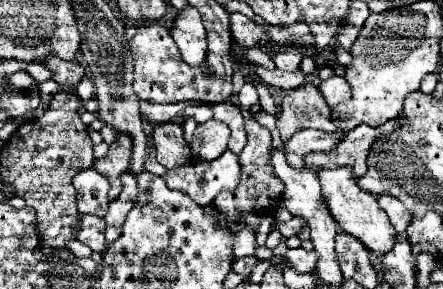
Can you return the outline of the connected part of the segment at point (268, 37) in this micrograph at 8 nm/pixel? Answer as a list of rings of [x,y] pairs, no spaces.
[[[302,21],[288,27],[262,25],[258,45],[270,55],[270,59],[282,71],[296,71],[300,69],[304,57],[318,57],[314,35]]]

